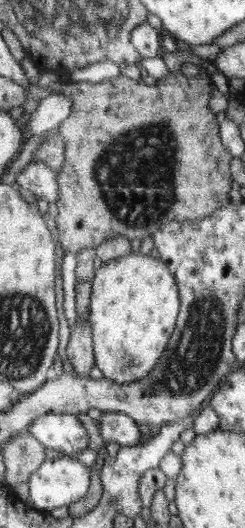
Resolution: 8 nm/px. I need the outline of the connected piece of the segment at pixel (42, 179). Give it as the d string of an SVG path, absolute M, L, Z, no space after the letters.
M31 161L16 177L17 185L29 189L43 204L49 201L58 203L60 199L60 173L51 169L45 161Z

